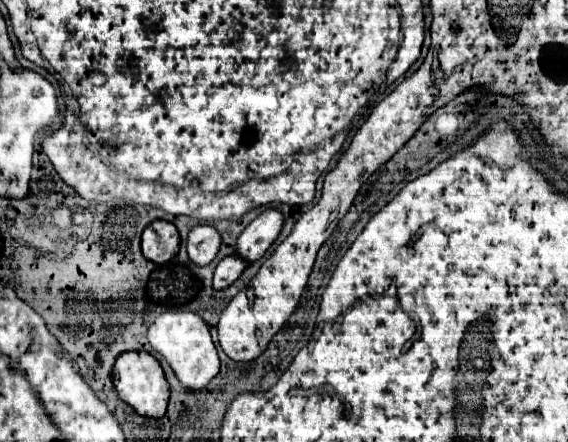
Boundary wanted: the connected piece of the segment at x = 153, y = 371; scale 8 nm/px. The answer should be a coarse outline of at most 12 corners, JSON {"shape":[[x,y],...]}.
{"shape":[[149,352],[117,356],[113,384],[141,416],[161,418],[171,390]]}

